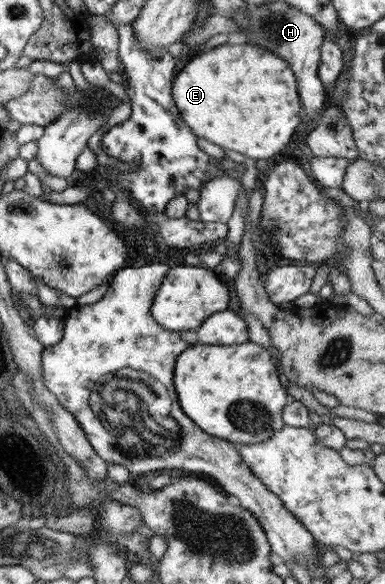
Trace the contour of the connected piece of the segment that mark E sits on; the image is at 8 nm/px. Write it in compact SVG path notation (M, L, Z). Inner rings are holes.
M245 42L216 46L180 64L172 80L171 96L195 136L253 160L277 154L301 122L295 78L287 62Z

